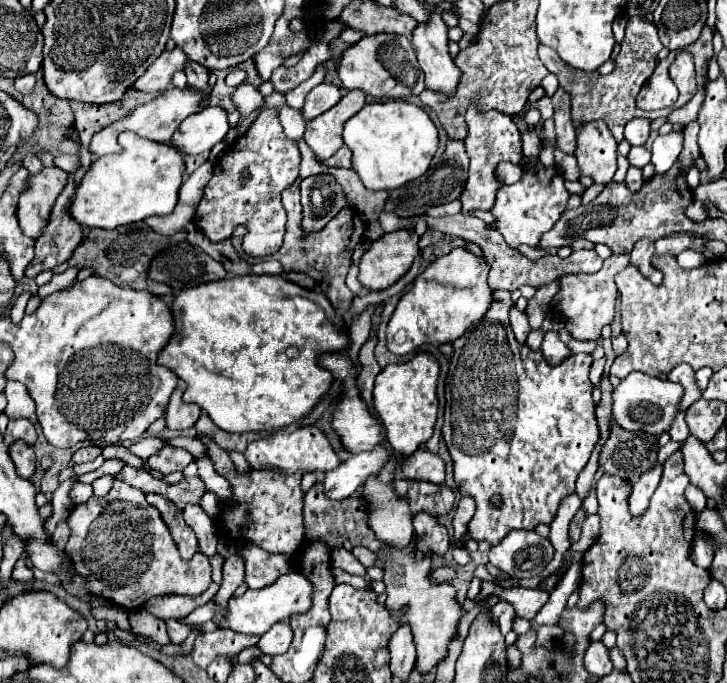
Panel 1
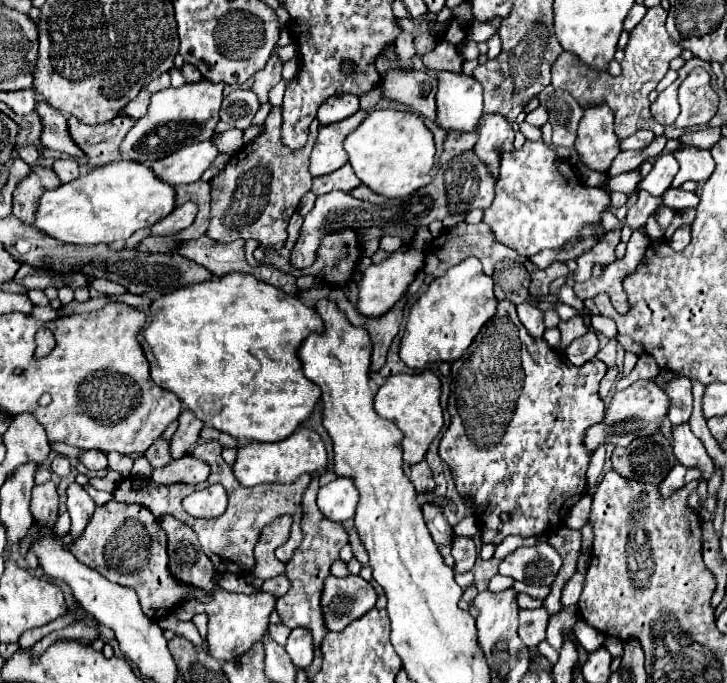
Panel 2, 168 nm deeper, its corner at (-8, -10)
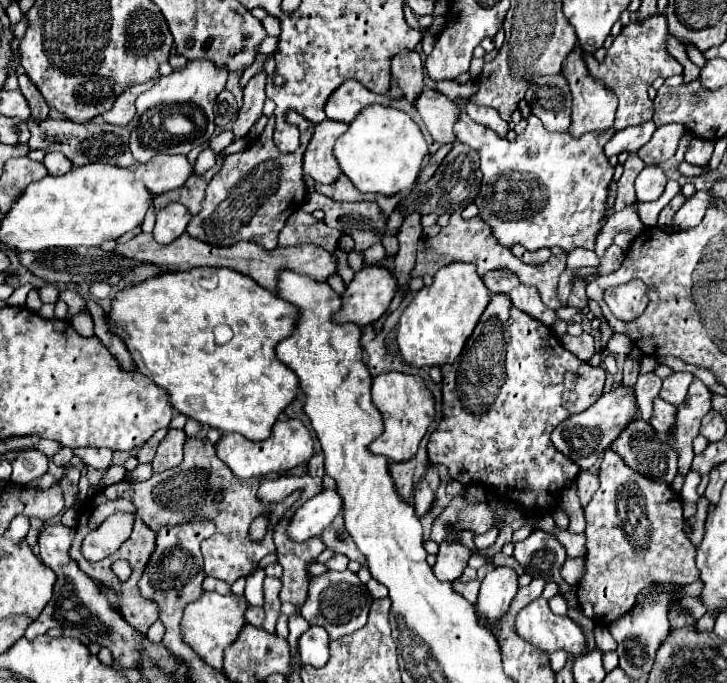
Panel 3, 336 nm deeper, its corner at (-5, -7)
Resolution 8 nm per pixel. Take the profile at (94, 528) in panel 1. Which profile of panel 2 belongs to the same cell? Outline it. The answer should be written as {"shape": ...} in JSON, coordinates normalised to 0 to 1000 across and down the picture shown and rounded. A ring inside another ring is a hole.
{"shape":[[[150,732],[144,741],[136,741],[114,782],[106,788],[106,796],[98,796],[98,811],[122,832],[131,832],[147,849],[186,861],[199,902],[224,902],[224,876],[241,876],[230,890],[263,876],[279,881],[290,878],[290,870],[279,873],[279,867],[263,867],[263,861],[252,861],[252,855],[235,849],[235,840],[230,837],[230,788],[224,785],[219,761],[188,738]]]}

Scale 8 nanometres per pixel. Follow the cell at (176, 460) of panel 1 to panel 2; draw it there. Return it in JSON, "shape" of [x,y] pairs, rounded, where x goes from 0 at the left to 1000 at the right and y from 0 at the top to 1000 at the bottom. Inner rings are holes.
{"shape":[[[216,641],[205,656],[202,662],[197,665],[205,679],[210,685],[219,685],[219,682],[227,682],[230,676],[235,676],[235,665],[232,665],[232,647],[227,641]]]}

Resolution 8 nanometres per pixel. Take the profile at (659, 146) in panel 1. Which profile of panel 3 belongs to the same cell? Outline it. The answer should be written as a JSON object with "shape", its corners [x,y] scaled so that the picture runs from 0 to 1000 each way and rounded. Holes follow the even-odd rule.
{"shape":[[[886,245],[875,259],[875,288],[880,294],[902,294],[916,274],[911,245]]]}

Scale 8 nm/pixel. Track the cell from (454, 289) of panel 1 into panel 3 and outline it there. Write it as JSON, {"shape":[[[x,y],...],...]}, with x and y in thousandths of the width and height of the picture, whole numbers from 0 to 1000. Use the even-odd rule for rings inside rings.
{"shape":[[[635,382],[611,388],[597,403],[597,414],[591,420],[580,420],[550,461],[545,499],[553,526],[575,540],[624,531],[671,444],[674,429],[663,406],[655,400],[655,388]]]}

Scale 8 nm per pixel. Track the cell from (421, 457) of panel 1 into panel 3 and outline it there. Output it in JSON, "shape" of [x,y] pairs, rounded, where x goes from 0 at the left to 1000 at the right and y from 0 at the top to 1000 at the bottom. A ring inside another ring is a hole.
{"shape":[[[564,672],[564,675],[556,675],[556,678],[539,678],[536,690],[539,690],[539,698],[542,698],[547,722],[556,731],[564,731],[567,722],[569,722],[569,713],[572,713],[572,704],[569,704],[572,675]]]}

